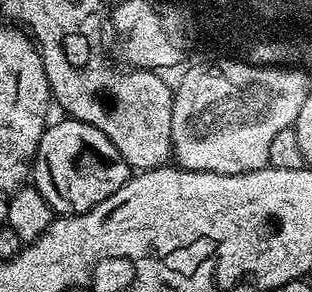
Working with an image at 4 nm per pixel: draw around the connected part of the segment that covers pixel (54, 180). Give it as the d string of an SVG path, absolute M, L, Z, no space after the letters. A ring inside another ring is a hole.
M62 118L59 124L51 123L47 127L32 161L33 187L58 216L75 216L92 210L92 206L116 194L131 175L132 169L124 162L120 150L116 150L96 126L69 118Z

